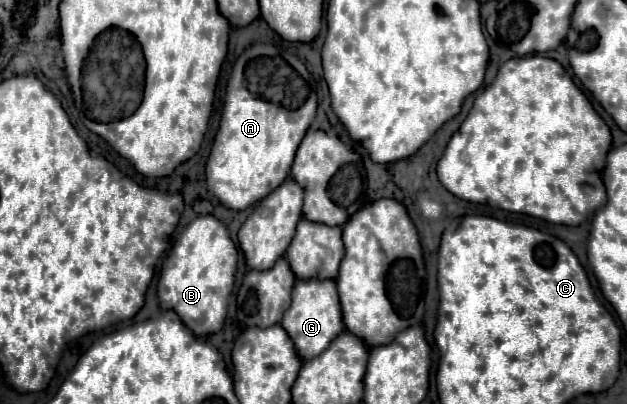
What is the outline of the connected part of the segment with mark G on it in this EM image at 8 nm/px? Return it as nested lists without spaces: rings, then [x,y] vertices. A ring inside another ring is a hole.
[[[332,279],[296,281],[292,303],[286,309],[280,325],[286,329],[286,333],[294,341],[294,349],[302,361],[308,361],[310,357],[316,357],[318,353],[322,353],[322,349],[326,349],[326,345],[330,345],[330,341],[334,341],[334,337],[338,337],[338,333],[344,331],[336,283]]]

